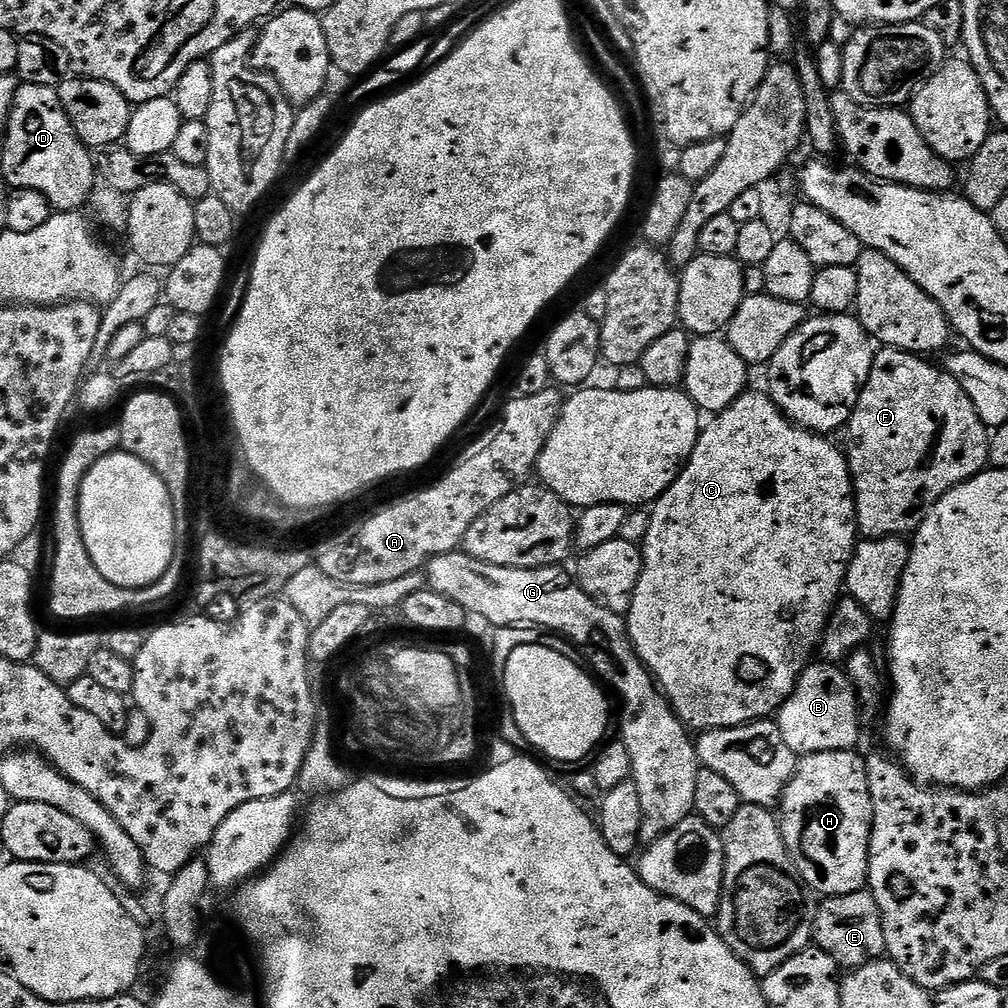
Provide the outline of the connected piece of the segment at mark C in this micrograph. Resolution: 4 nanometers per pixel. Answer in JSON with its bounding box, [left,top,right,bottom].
[626,390,858,730]

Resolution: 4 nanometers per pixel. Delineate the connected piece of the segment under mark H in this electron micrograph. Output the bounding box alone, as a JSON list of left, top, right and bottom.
[778,750,872,897]

